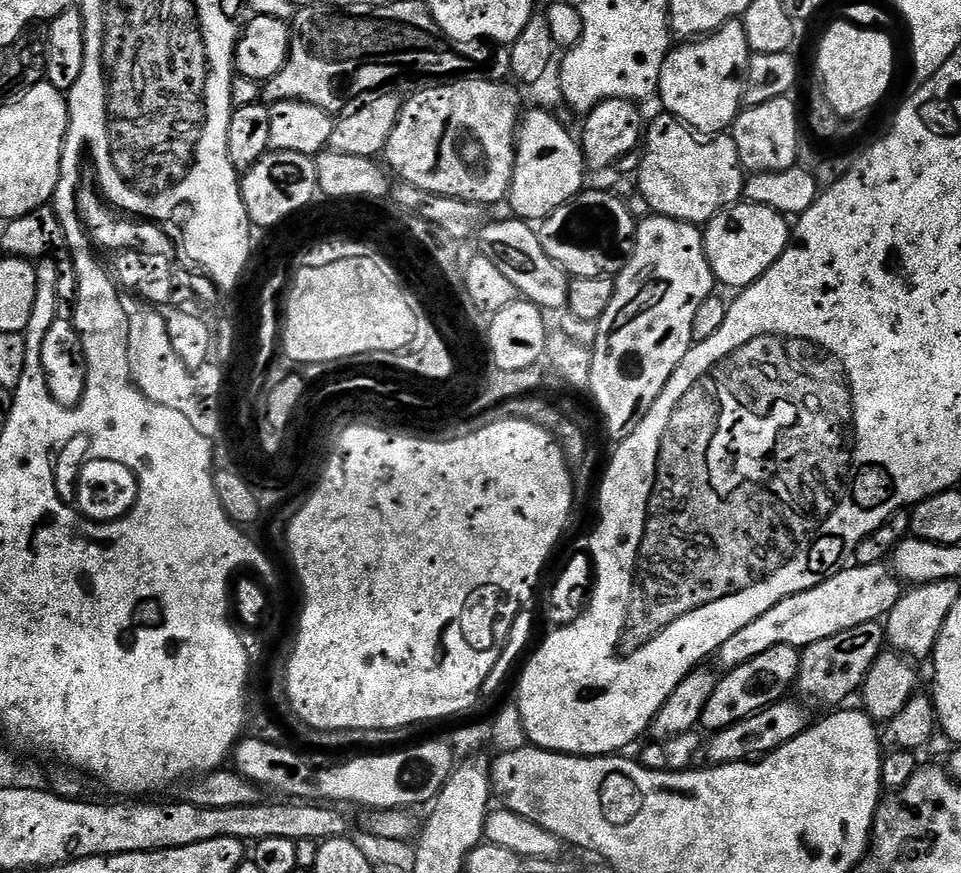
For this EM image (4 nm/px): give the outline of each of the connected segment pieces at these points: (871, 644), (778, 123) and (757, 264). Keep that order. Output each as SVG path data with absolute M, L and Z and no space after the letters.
M871 620L870 622L866 622L862 626L854 626L850 630L842 630L842 634L834 634L830 638L822 638L822 642L814 642L811 646L808 648L803 649L803 651L800 652L800 669L798 670L798 674L796 675L796 683L795 687L798 689L800 688L800 692L804 696L809 696L810 699L813 700L816 704L836 704L832 706L840 706L843 704L840 704L843 702L844 699L847 698L847 696L852 696L861 691L864 687L864 679L868 677L868 671L872 668L872 664L874 661L876 661L880 655L885 651L886 648L886 637L884 635L884 626L883 623Z
M787 95L782 98L774 98L774 102L762 102L762 106L754 106L753 108L745 107L743 111L741 111L740 115L736 117L736 121L733 122L730 129L730 135L732 137L732 141L734 141L738 146L738 158L740 159L740 163L744 165L745 169L747 169L749 173L785 172L786 170L797 167L798 160L796 160L796 155L800 152L800 128L802 132L802 124L801 121L800 124L796 121L796 104L792 99L793 97L791 95Z
M737 202L721 210L713 220L708 221L703 233L704 253L712 267L713 277L719 283L721 280L728 288L736 288L735 290L749 288L758 277L766 274L766 270L770 270L770 266L774 266L777 258L790 246L790 224L784 213L747 202Z

